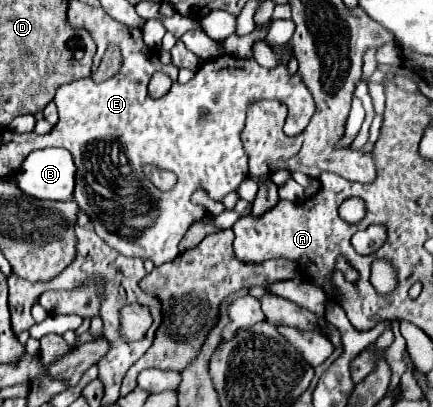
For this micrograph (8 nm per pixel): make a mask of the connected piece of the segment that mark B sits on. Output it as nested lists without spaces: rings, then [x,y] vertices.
[[[60,148],[34,150],[16,172],[24,194],[40,200],[72,200],[76,166],[72,154]]]

